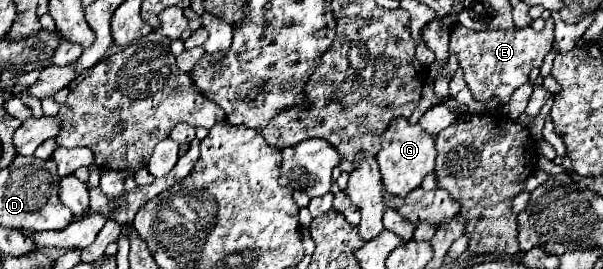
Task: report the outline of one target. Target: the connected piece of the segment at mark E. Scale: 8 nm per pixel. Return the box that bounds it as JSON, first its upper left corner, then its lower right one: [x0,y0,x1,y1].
[449,19,553,105]

